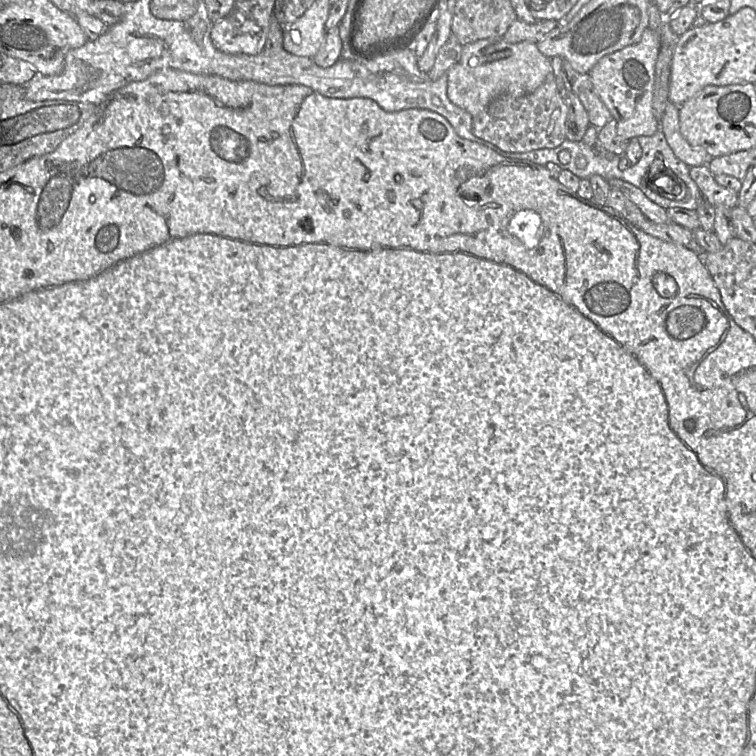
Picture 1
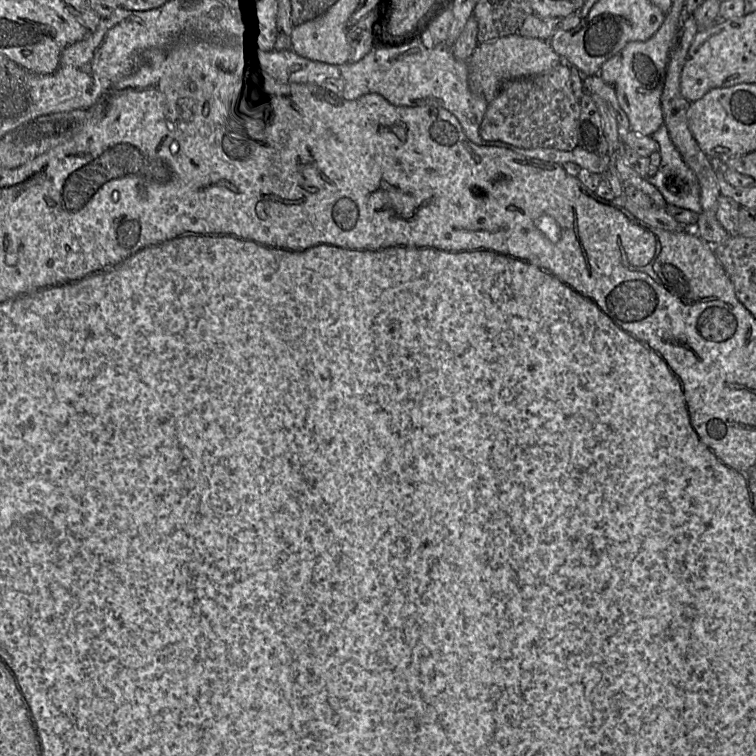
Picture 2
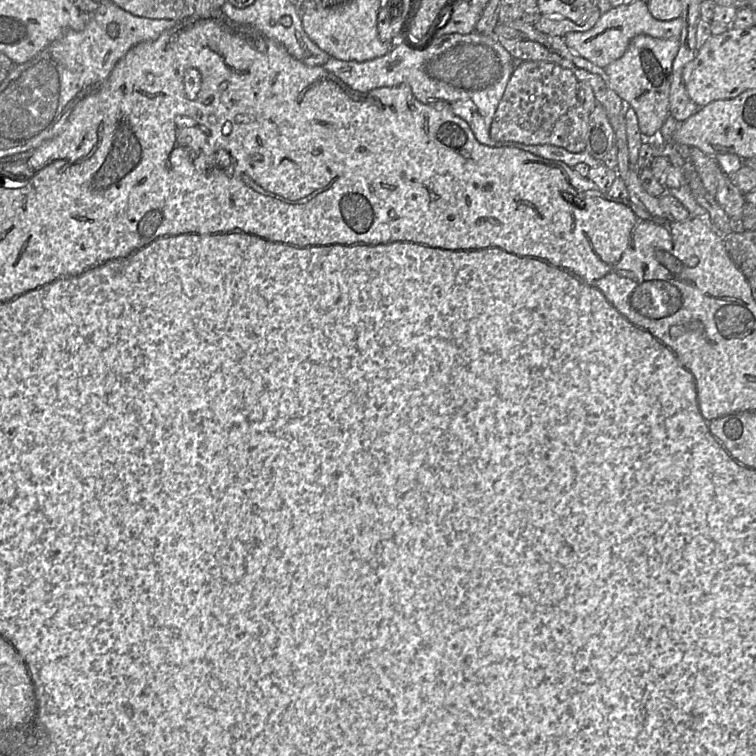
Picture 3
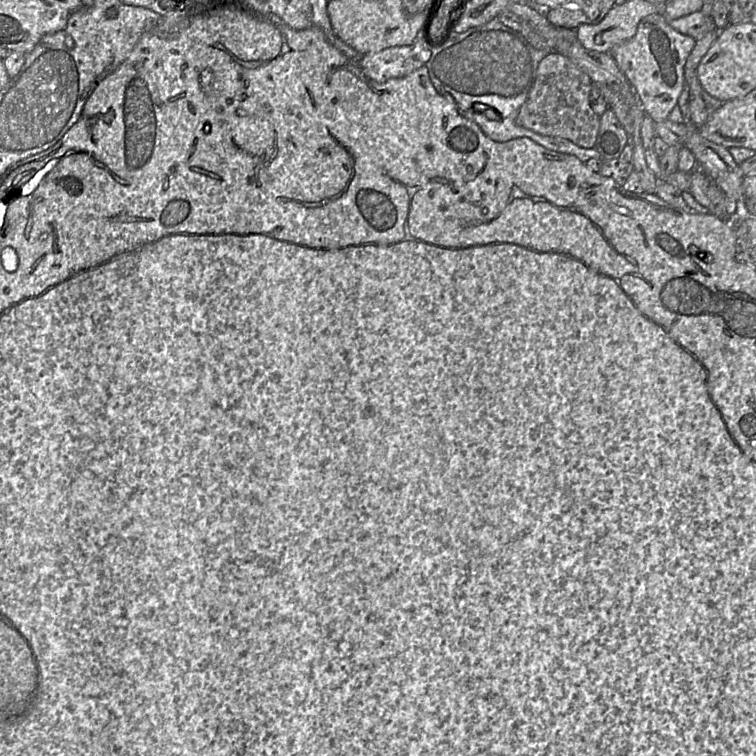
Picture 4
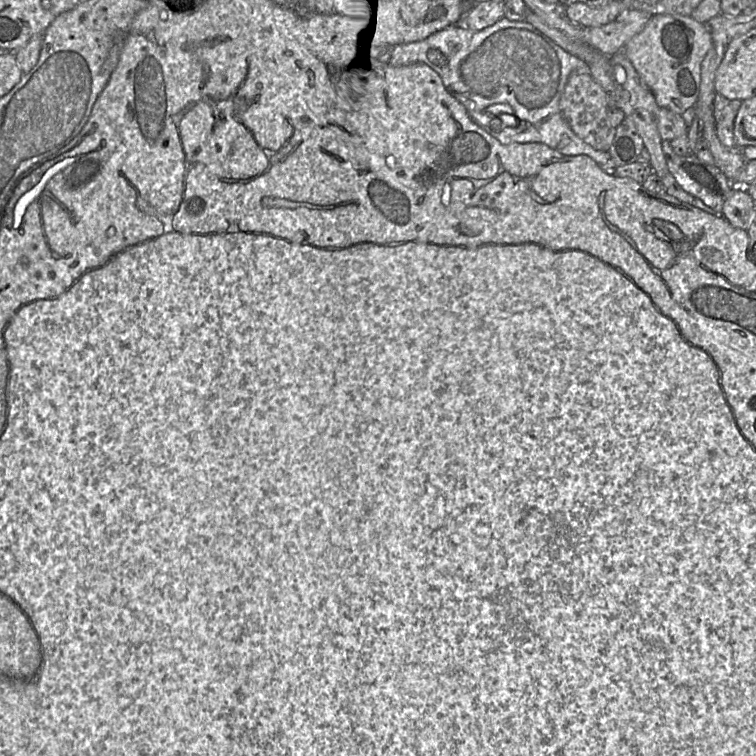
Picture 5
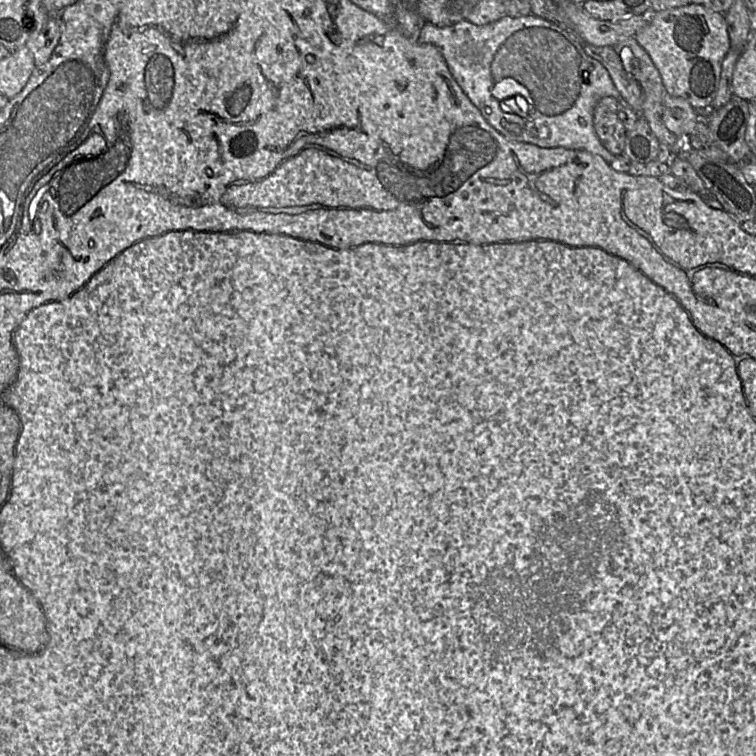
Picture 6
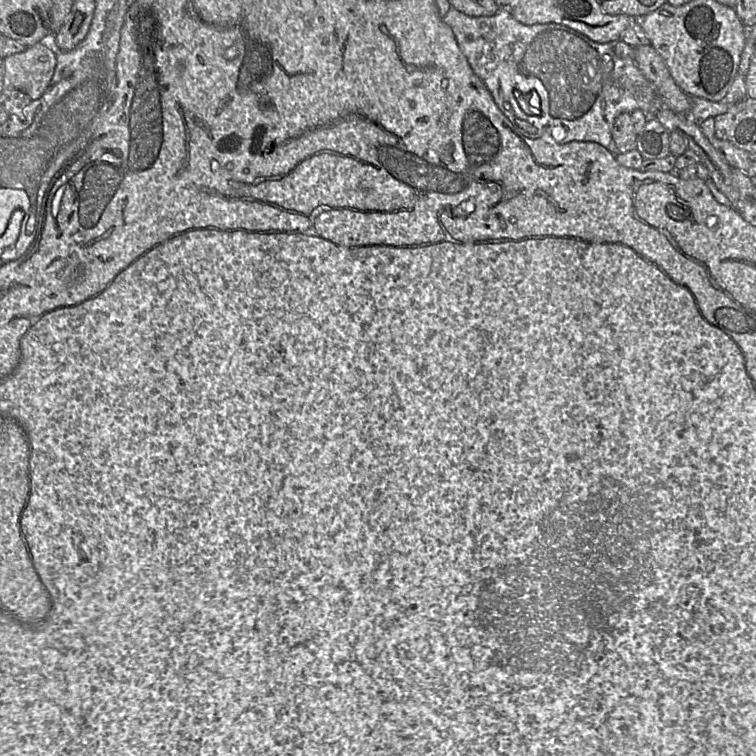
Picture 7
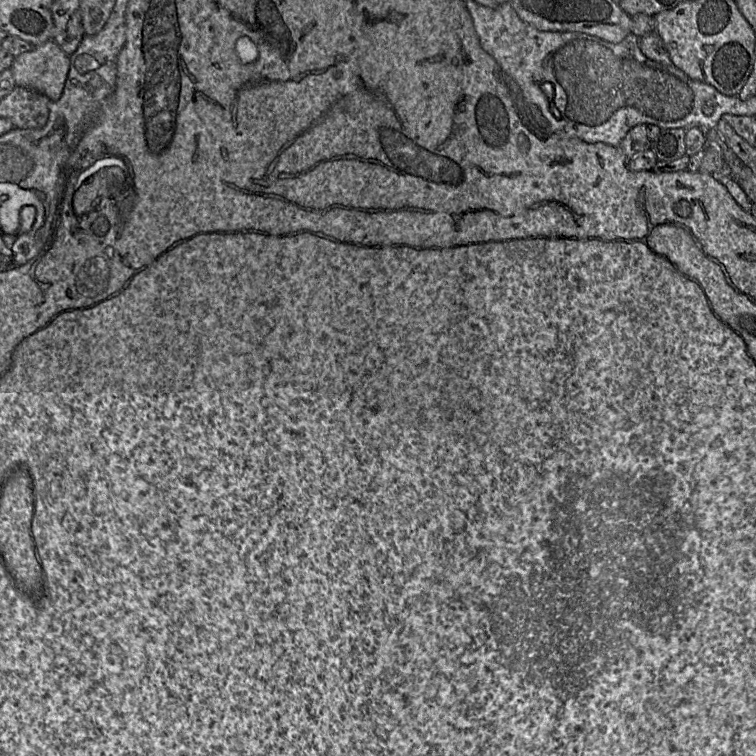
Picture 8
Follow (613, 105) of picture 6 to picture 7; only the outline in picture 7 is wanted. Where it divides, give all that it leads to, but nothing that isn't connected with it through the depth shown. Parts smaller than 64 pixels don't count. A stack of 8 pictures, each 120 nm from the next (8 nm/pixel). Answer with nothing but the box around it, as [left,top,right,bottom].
[612,110,647,153]

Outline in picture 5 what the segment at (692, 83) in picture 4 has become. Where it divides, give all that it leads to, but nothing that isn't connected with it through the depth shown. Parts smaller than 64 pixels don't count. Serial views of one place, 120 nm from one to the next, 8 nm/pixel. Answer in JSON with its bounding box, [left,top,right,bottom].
[712,93,742,147]

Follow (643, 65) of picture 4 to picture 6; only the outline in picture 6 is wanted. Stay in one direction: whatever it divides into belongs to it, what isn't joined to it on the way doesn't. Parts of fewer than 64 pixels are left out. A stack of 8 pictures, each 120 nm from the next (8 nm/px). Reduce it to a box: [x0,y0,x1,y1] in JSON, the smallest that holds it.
[634,4,730,109]

